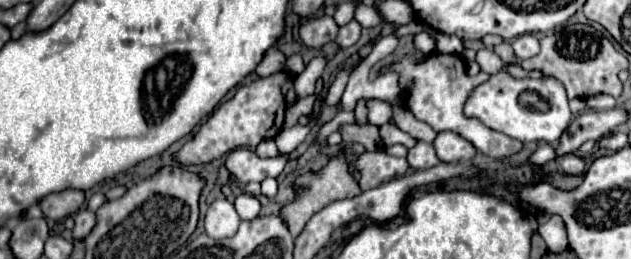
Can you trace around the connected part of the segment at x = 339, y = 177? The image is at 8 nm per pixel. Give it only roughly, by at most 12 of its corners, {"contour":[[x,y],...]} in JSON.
{"contour":[[346,150],[320,172],[296,178],[308,188],[282,210],[294,238],[316,212],[358,196]]}

